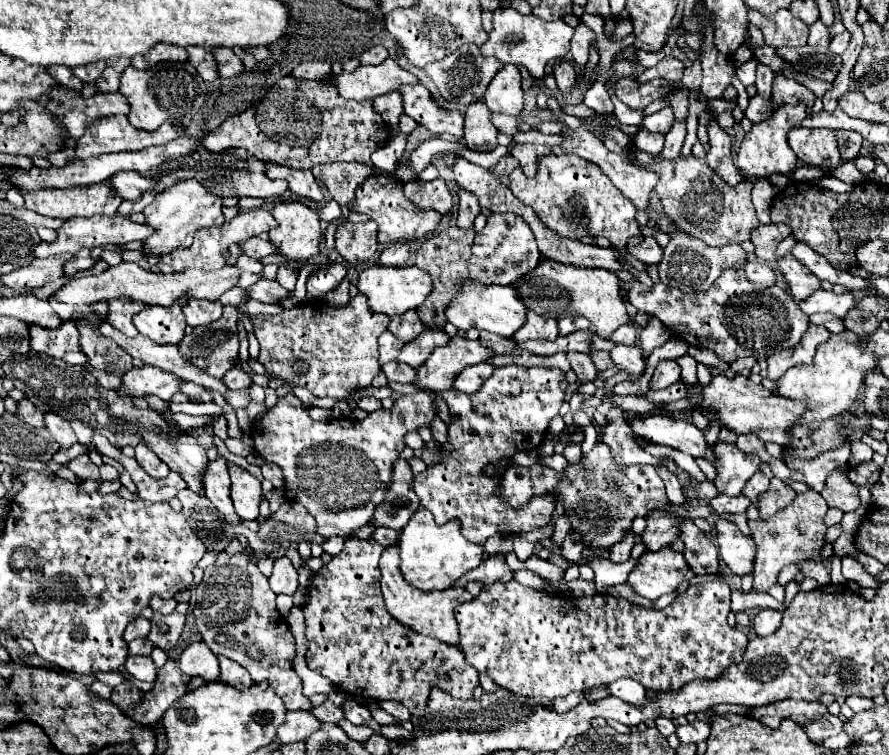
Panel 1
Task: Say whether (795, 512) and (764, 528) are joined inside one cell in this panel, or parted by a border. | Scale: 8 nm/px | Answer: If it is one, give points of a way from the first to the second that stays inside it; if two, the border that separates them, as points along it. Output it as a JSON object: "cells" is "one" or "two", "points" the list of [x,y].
{"cells":"one","points":[[782,522]]}

